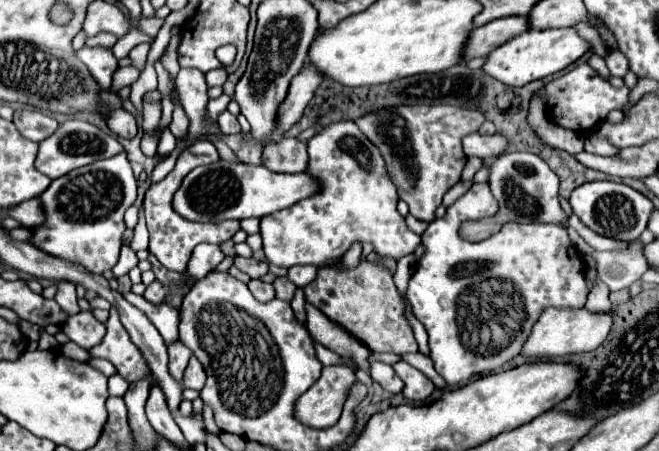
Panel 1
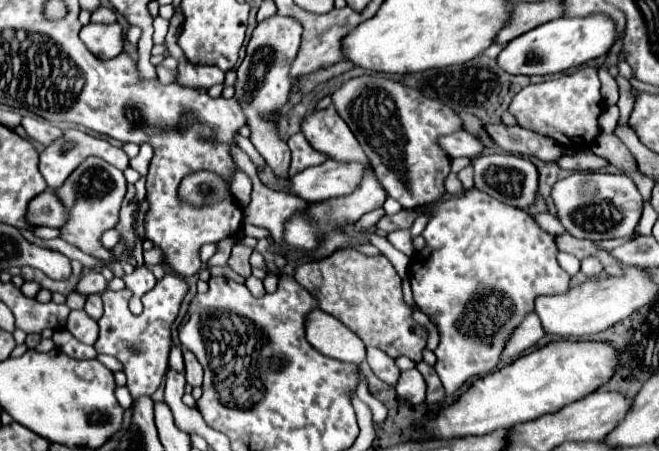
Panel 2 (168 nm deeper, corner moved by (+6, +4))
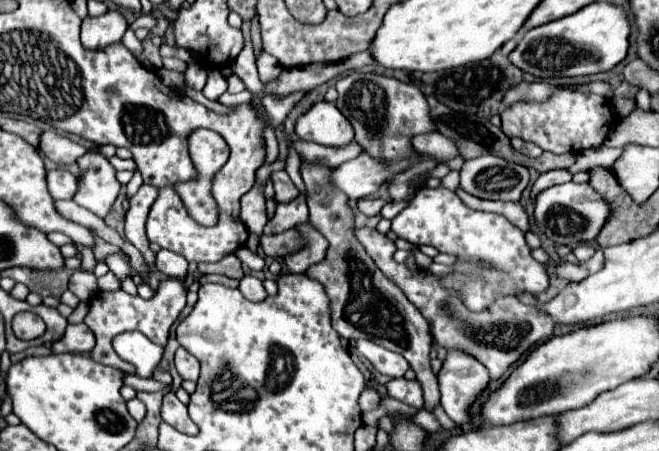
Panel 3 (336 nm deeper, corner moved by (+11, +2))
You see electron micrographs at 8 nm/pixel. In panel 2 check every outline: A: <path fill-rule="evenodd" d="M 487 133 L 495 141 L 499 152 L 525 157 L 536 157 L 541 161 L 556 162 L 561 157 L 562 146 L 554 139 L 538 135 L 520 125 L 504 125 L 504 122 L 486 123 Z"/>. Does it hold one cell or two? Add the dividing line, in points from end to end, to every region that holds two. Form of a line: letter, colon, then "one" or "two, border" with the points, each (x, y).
A: one

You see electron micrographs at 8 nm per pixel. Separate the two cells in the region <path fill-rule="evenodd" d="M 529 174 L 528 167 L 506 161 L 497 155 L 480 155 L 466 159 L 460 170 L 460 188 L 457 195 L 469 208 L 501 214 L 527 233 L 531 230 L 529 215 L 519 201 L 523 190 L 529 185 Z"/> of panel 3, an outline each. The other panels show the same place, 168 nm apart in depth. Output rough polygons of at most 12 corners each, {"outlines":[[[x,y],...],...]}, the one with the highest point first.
{"outlines":[[[497,155],[464,160],[460,189],[519,202],[528,167]],[[460,188],[471,209],[501,214],[524,233],[529,215],[519,202],[478,199]]]}

